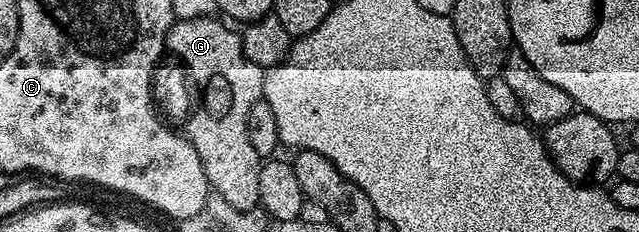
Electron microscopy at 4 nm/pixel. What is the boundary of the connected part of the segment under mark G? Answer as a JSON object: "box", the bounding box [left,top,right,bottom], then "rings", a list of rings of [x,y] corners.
{"box":[165,17,265,211],"rings":[[[208,17],[205,19],[181,19],[171,24],[167,30],[167,42],[165,44],[169,55],[172,55],[171,63],[175,67],[183,67],[183,72],[179,75],[179,80],[176,81],[175,87],[179,91],[184,91],[187,94],[187,131],[185,130],[185,137],[193,145],[193,149],[197,149],[197,157],[201,157],[201,165],[205,169],[205,177],[207,178],[210,190],[215,191],[232,207],[235,211],[251,211],[259,207],[259,198],[261,197],[261,169],[263,163],[261,156],[257,153],[257,149],[253,149],[253,145],[249,145],[249,133],[245,133],[245,121],[249,117],[249,109],[253,109],[253,105],[257,105],[257,101],[263,98],[263,76],[265,74],[264,68],[259,67],[253,61],[249,61],[249,57],[245,57],[243,52],[243,40],[240,32],[230,31],[226,27],[226,22],[218,23],[218,18]]]}

